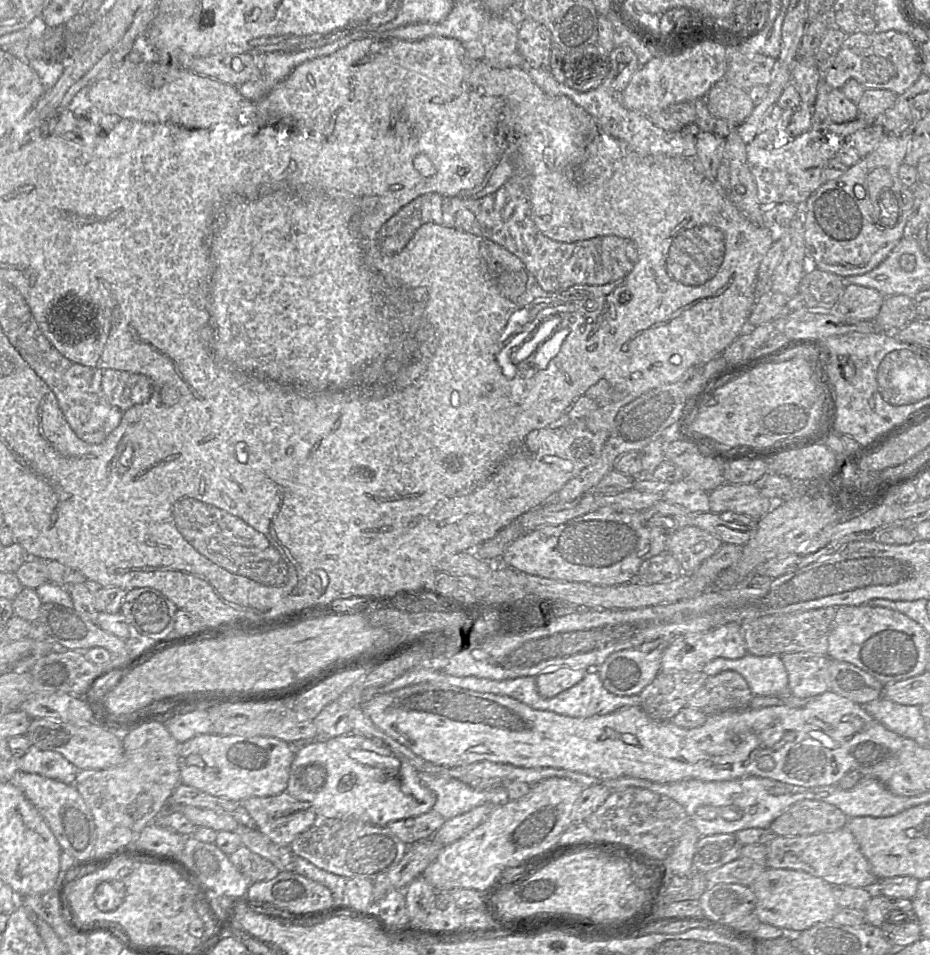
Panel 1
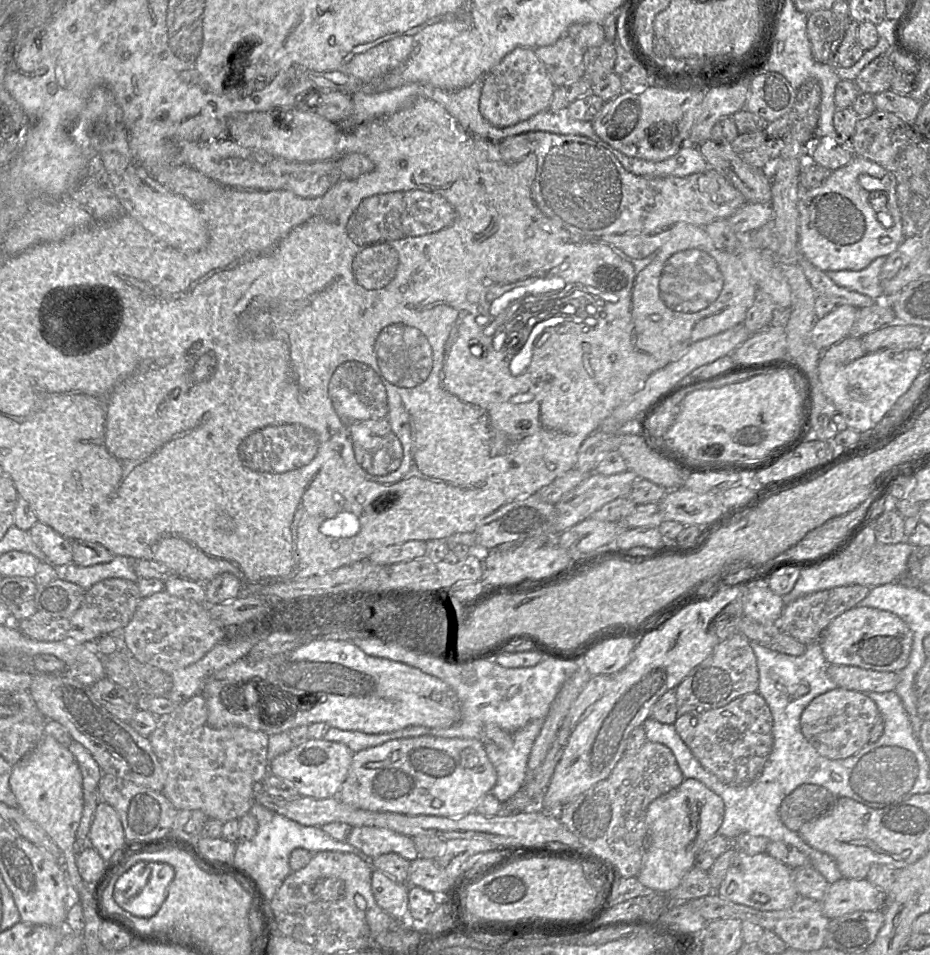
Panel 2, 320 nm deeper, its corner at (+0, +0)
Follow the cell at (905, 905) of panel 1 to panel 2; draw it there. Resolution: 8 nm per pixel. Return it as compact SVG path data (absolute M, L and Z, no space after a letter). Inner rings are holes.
M841 878L829 885L821 905L823 914L831 920L856 911L882 910L885 900L886 892L867 879Z

